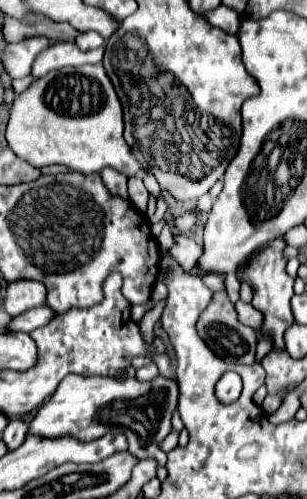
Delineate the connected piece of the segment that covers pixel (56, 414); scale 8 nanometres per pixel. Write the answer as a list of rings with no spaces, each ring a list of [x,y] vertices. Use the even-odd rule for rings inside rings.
[[[67,375],[57,391],[45,401],[35,417],[29,421],[29,433],[37,437],[75,437],[79,441],[93,441],[107,433],[123,433],[129,439],[129,451],[139,459],[153,457],[159,465],[167,463],[167,455],[157,443],[171,433],[171,415],[177,407],[177,381],[157,377],[153,383],[141,383],[133,377],[115,381],[113,377],[83,377]]]

